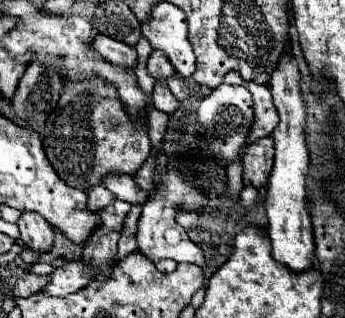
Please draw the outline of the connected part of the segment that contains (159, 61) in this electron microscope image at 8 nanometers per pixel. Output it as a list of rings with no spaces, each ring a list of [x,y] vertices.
[[[152,51],[150,59],[148,59],[148,73],[154,77],[154,81],[166,83],[168,77],[174,75],[174,69],[172,69],[172,63],[168,61],[168,57],[164,57],[164,53]]]

